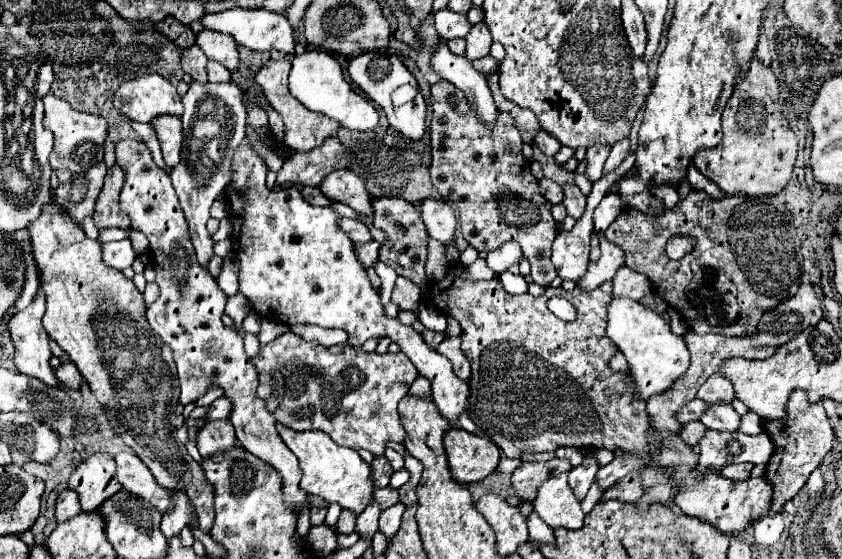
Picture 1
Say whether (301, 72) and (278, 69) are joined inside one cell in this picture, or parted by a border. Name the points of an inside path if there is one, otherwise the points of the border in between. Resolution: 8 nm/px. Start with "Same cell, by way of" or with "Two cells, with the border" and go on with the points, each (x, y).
Two cells, with the border (291, 56), (292, 68), (288, 77), (288, 85), (293, 96), (305, 108), (336, 120), (340, 127)

